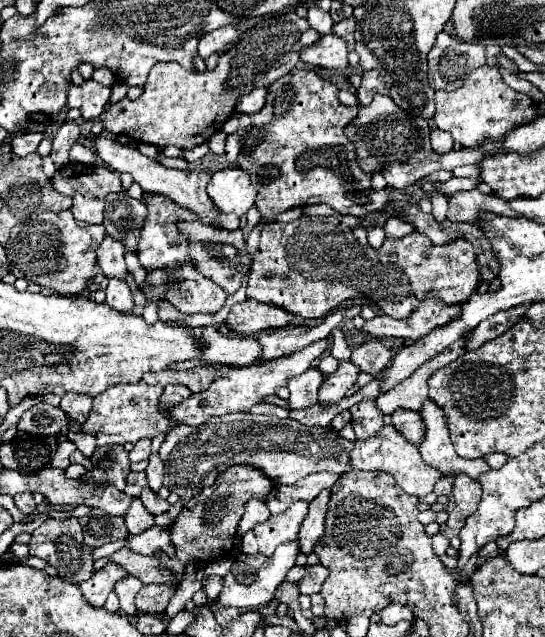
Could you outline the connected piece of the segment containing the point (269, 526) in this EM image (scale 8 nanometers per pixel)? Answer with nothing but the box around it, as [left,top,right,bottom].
[252,502,308,556]

